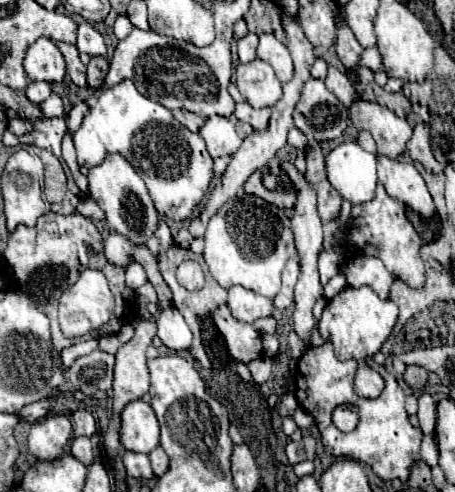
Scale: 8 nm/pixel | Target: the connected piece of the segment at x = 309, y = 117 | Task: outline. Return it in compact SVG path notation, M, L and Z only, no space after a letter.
M310 78L304 84L302 98L294 112L294 124L312 142L328 142L340 138L346 130L348 110L326 88L322 80Z

